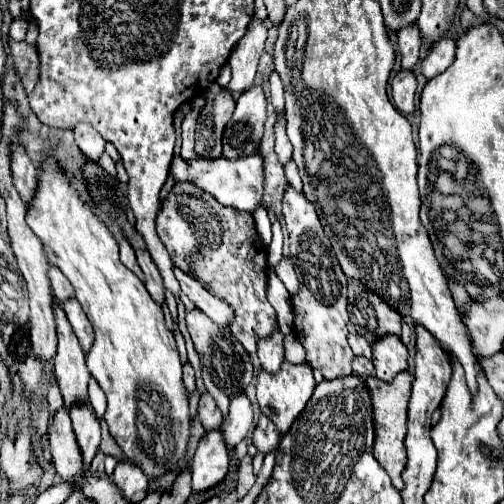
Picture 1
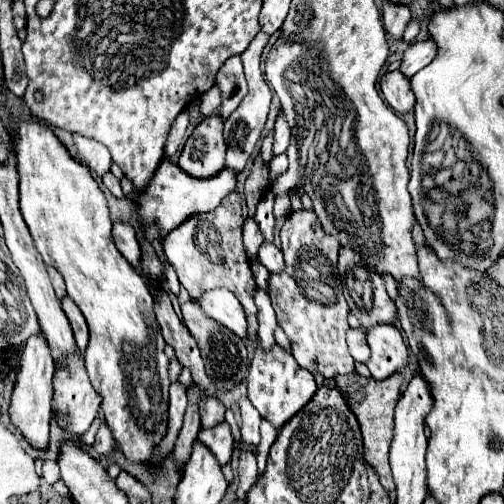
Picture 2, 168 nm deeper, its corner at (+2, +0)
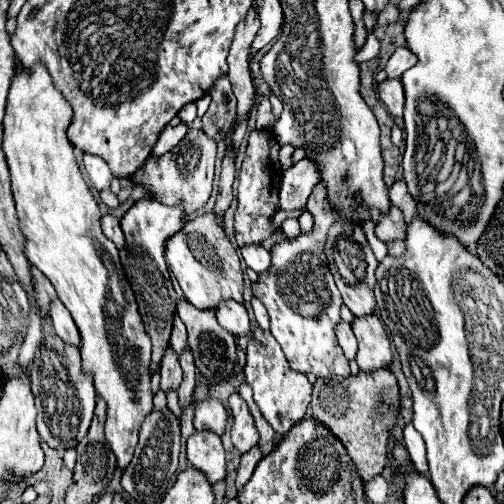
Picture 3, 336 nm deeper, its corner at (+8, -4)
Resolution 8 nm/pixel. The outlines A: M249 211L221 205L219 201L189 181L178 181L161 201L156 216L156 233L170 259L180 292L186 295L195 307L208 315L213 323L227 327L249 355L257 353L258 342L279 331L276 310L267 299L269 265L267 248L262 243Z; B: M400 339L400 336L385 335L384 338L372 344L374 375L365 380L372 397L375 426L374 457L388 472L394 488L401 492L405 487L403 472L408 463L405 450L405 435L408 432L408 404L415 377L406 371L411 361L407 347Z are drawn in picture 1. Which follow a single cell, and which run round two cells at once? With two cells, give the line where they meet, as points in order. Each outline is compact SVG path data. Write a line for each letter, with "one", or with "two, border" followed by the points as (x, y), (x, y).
A: two, border (175, 267), (177, 266), (195, 278), (232, 309), (232, 317), (227, 326)
B: two, border (405, 370), (402, 370), (390, 382), (381, 380), (373, 375)

